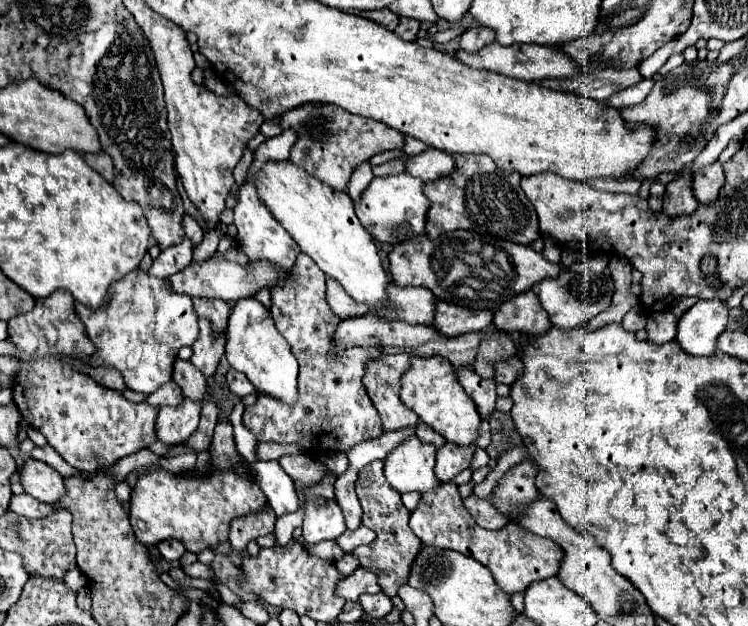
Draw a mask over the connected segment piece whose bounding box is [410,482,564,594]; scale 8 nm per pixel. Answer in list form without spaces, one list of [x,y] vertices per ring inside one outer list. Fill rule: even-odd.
[[[446,482],[440,484],[440,488],[434,488],[434,492],[426,492],[426,496],[422,496],[418,506],[410,512],[410,528],[426,546],[464,552],[466,556],[472,556],[484,564],[492,572],[496,584],[508,594],[524,592],[528,584],[556,576],[564,558],[564,552],[558,544],[554,544],[550,538],[534,536],[518,522],[508,522],[500,530],[480,528],[466,512],[456,482]]]

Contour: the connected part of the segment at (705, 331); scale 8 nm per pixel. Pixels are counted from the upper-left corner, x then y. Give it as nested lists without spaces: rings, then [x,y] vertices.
[[[698,300],[678,322],[676,340],[692,356],[714,356],[718,336],[728,326],[728,306],[724,300]]]

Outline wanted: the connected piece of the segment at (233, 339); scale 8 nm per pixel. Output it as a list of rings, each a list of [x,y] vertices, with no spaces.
[[[242,298],[234,304],[226,330],[226,352],[228,364],[246,374],[256,390],[266,392],[286,404],[294,404],[298,396],[298,362],[290,350],[286,338],[276,330],[270,310],[254,298]]]

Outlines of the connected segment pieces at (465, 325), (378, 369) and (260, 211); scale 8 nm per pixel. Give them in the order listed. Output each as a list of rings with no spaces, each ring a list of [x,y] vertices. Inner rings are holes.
[[[436,300],[432,326],[444,336],[460,336],[466,332],[482,332],[492,324],[490,310],[470,310],[456,304]]]
[[[394,354],[388,358],[380,358],[370,362],[362,384],[376,406],[384,432],[400,430],[406,426],[416,426],[418,416],[410,408],[406,408],[400,400],[400,376],[410,364],[410,354]]]
[[[244,184],[240,188],[240,196],[238,196],[238,206],[234,208],[234,224],[238,228],[236,234],[236,242],[238,246],[246,252],[246,256],[250,258],[250,262],[256,260],[270,260],[282,268],[292,268],[294,260],[300,252],[298,244],[292,240],[292,236],[272,218],[272,214],[266,210],[266,206],[262,202],[256,200],[256,188],[254,184]]]

